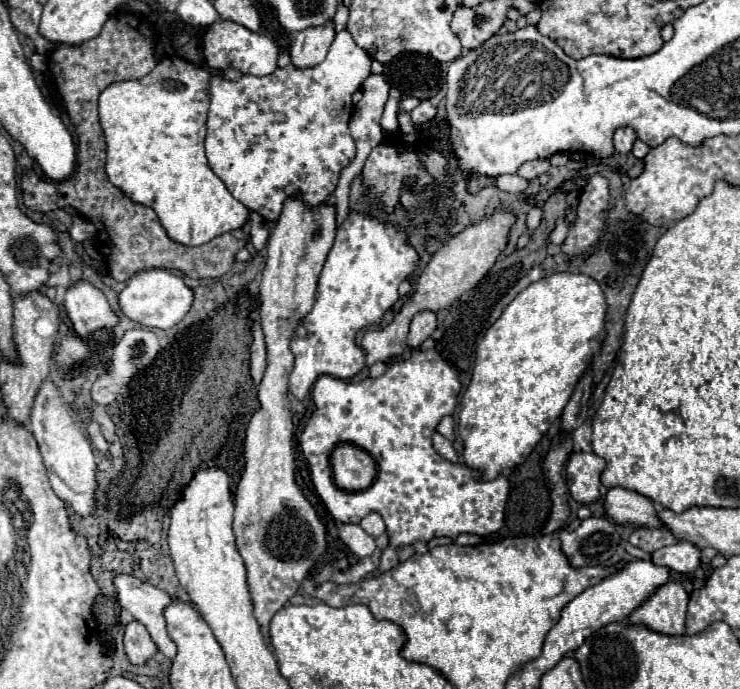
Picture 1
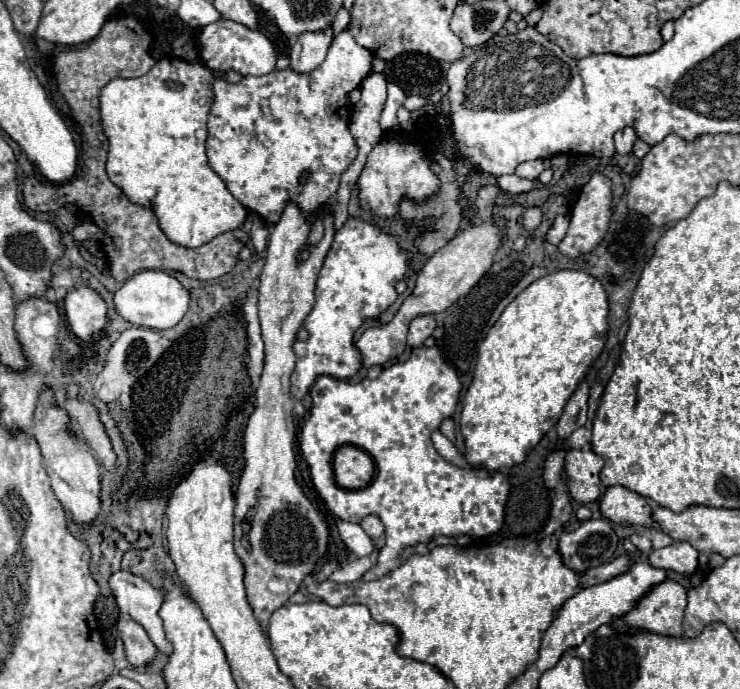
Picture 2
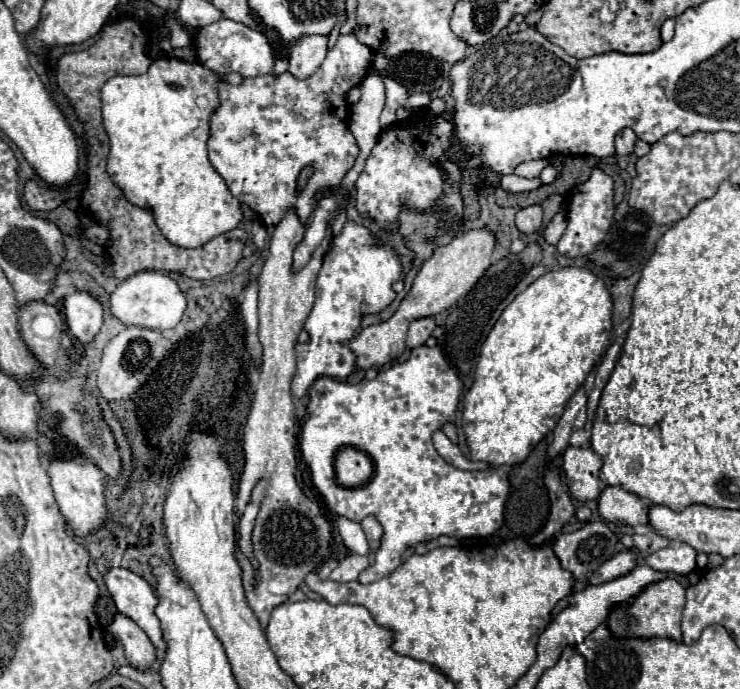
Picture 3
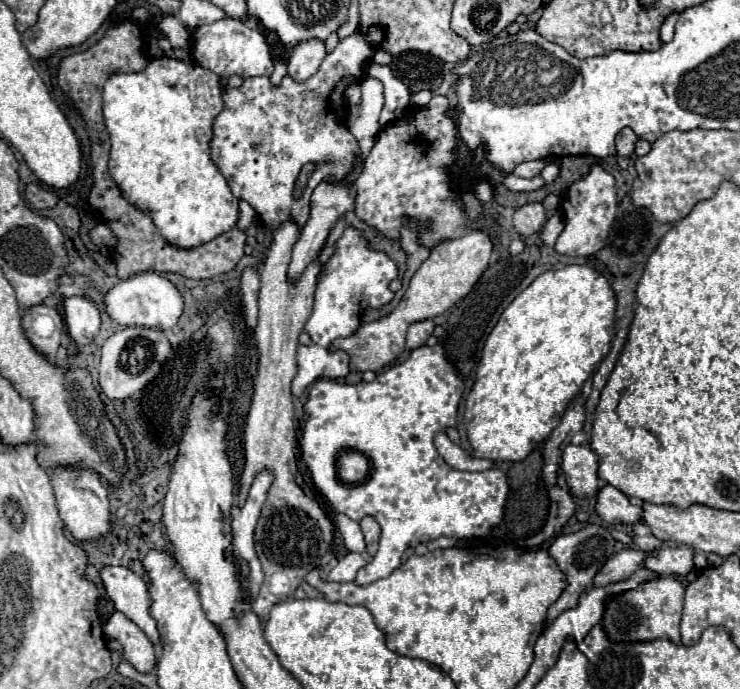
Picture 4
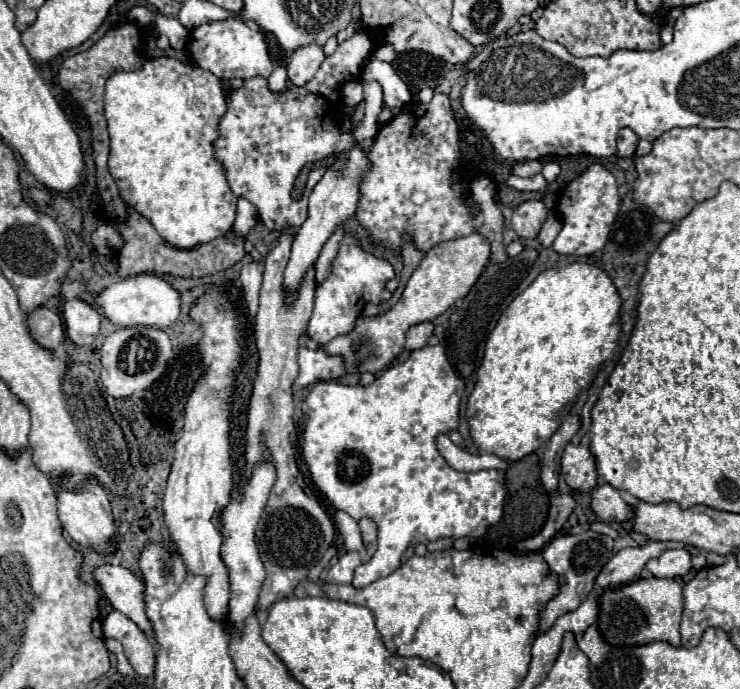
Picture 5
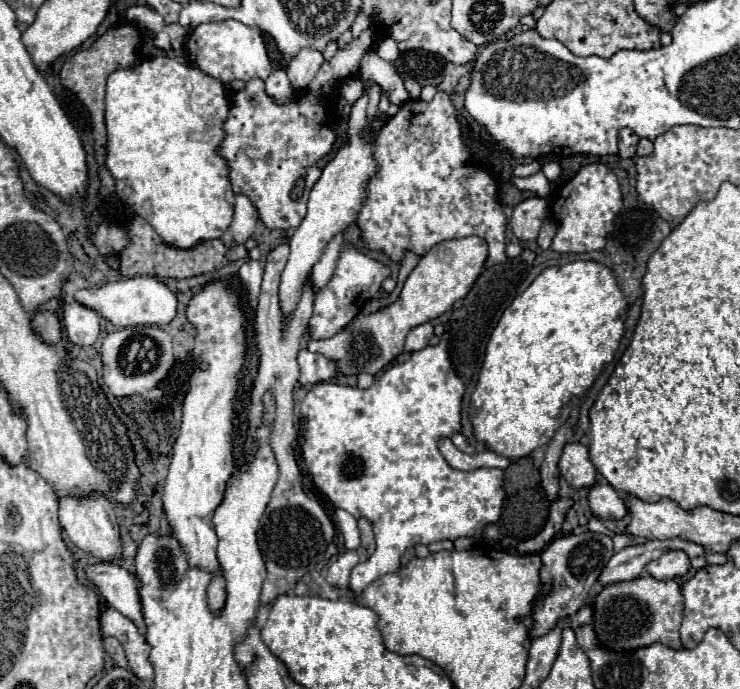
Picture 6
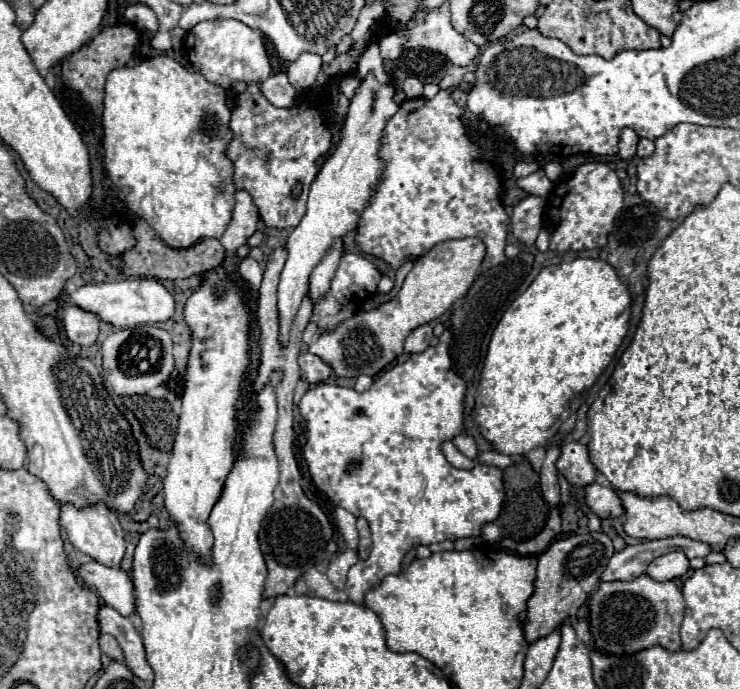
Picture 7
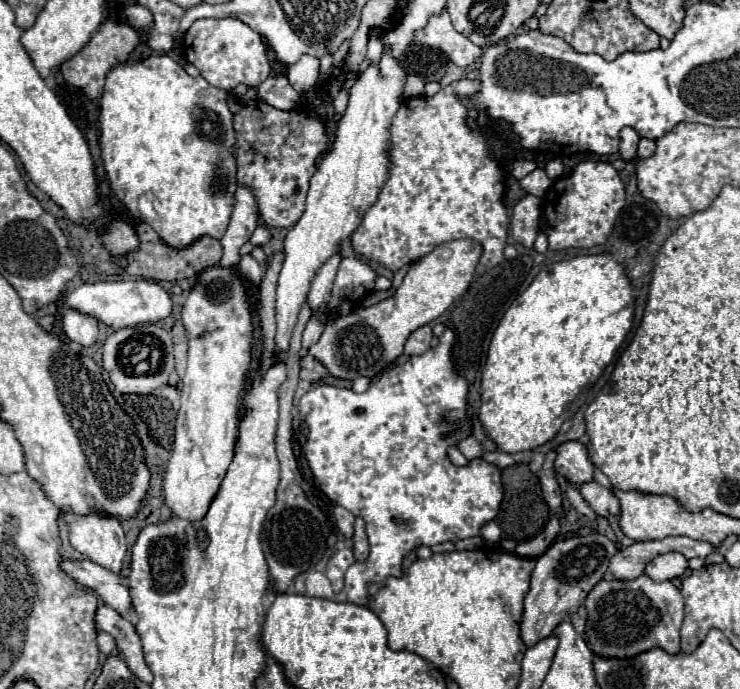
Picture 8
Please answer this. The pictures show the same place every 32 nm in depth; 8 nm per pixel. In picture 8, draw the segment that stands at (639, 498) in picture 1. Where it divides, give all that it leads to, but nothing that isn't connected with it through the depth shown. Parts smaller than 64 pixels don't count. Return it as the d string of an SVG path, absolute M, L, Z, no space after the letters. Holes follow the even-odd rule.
M586 482L580 486L580 494L588 502L588 506L598 514L598 516L618 516L620 514L620 502L612 494L610 488L600 486L598 482Z

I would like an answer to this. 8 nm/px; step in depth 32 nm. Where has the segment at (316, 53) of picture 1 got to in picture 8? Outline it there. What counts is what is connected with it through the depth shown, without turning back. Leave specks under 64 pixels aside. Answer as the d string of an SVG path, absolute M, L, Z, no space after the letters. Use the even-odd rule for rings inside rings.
M302 56L294 66L288 68L288 80L296 92L310 90L318 80L320 60L314 56Z

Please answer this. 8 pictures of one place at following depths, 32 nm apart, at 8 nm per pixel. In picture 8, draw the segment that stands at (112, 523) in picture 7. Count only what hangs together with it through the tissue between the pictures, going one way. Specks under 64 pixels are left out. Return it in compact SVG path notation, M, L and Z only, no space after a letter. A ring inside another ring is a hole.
M64 514L62 518L70 530L70 544L78 552L82 552L88 560L100 564L102 568L124 576L126 536L116 518L102 518L96 514Z

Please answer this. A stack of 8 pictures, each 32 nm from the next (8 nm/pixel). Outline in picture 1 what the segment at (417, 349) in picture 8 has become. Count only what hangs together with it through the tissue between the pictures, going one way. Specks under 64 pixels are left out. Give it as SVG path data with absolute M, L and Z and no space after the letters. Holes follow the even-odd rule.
M420 312L410 322L410 334L408 334L408 346L418 348L426 338L432 336L436 330L436 314L434 312Z

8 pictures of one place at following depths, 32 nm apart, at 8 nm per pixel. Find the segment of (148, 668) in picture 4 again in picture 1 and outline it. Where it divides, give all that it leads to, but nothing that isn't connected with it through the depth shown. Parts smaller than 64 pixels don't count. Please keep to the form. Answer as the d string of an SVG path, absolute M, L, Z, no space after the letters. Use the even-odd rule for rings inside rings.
M132 620L124 628L124 646L126 646L126 656L132 664L144 664L156 654L156 644L152 644L152 638L148 636L148 630Z

